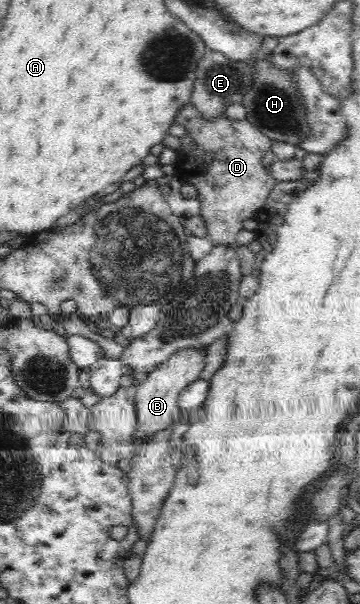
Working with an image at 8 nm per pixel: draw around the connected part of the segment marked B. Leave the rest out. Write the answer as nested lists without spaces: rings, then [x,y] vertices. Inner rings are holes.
[[[206,346],[201,349],[187,347],[175,351],[167,361],[158,365],[147,379],[138,387],[135,395],[135,412],[137,413],[137,425],[135,430],[135,447],[142,445],[142,438],[149,438],[154,434],[169,428],[178,417],[178,398],[183,389],[192,381],[201,377],[206,364]]]

